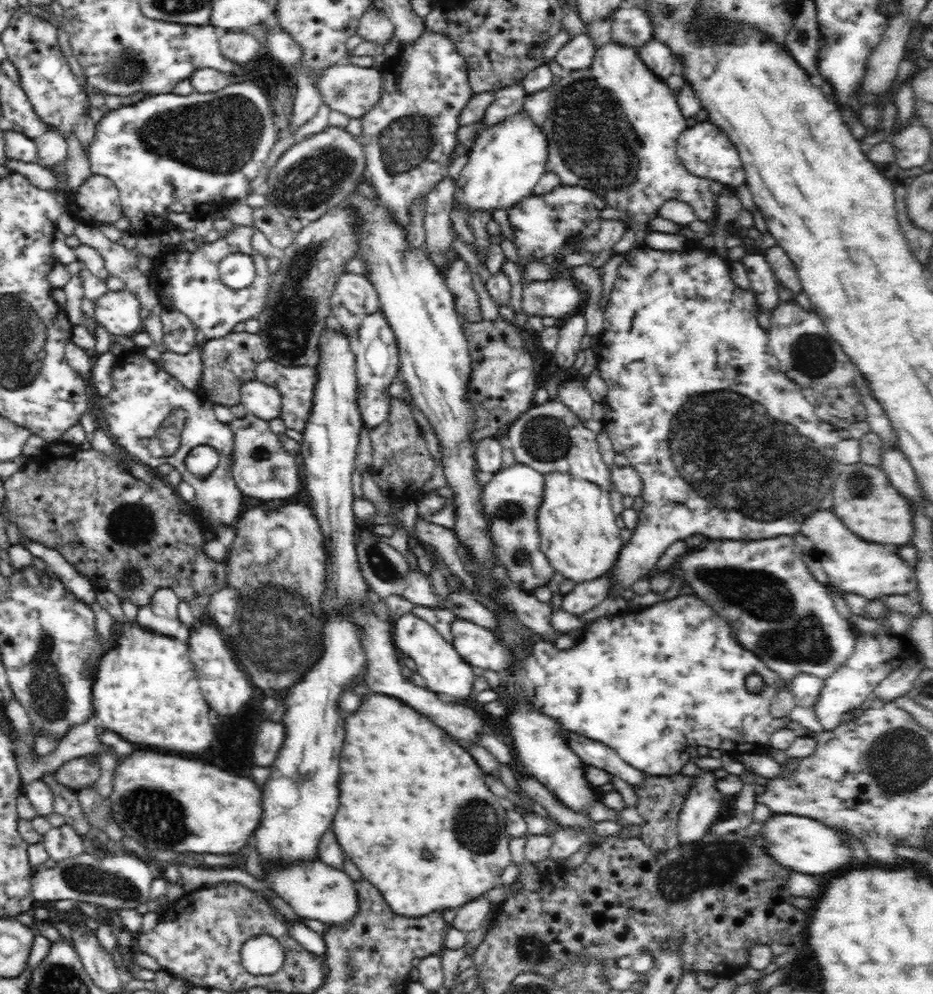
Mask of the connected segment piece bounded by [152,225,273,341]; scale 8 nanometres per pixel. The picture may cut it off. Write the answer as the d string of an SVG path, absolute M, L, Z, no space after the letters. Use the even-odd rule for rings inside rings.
M238 225L225 237L222 235L212 243L200 244L190 253L188 251L174 254L173 257L162 257L158 278L152 278L154 291L162 297L172 300L172 308L186 315L200 338L207 341L218 339L232 333L234 327L241 322L257 319L262 308L266 306L273 286L272 276L268 272L266 257L258 254L252 247L252 227ZM241 253L253 258L255 278L252 284L241 290L234 290L222 283L219 265L227 255Z

